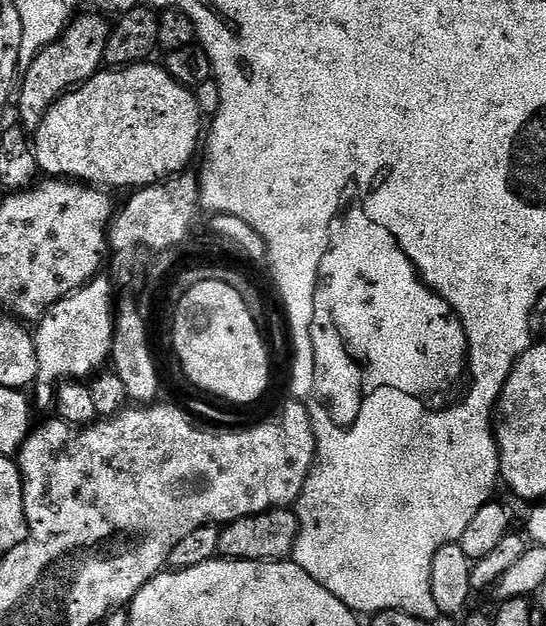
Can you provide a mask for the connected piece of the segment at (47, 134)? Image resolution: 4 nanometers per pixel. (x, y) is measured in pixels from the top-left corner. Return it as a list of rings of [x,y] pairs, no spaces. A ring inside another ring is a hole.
[[[154,63],[127,64],[124,68],[99,70],[93,78],[56,101],[32,134],[39,173],[50,178],[105,186],[110,190],[150,188],[153,184],[185,173],[189,169],[186,167],[190,159],[199,155],[200,141],[204,136],[204,117],[197,104],[197,95],[176,82],[176,78],[172,78],[161,63]]]

